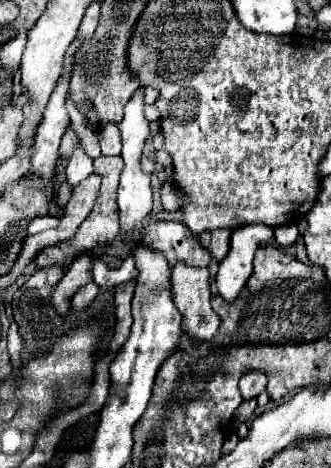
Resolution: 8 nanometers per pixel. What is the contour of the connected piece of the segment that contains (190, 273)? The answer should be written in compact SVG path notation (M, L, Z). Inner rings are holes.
M184 263L174 265L172 277L172 299L176 309L182 313L182 329L190 339L210 341L220 327L220 317L214 313L210 305L210 271L206 267L188 267Z

